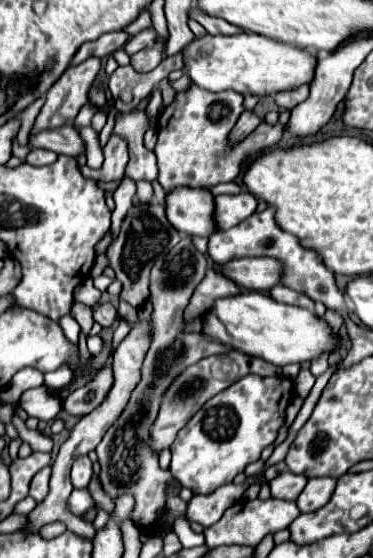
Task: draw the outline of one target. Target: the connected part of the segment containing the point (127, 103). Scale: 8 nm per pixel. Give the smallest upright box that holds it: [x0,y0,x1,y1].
[109,54,183,112]

